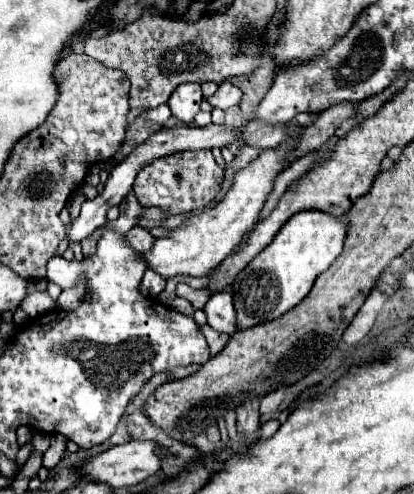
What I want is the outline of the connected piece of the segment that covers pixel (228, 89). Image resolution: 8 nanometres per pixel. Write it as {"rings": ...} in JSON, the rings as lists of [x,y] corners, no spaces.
{"rings":[[[225,81],[219,85],[219,89],[215,91],[215,95],[209,97],[209,103],[213,107],[219,107],[219,109],[229,109],[229,107],[235,107],[241,103],[241,89],[235,87],[231,81]]]}

